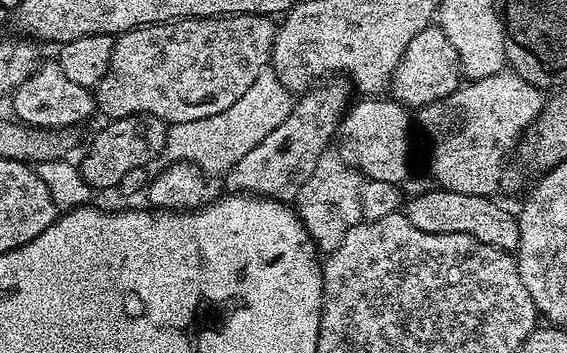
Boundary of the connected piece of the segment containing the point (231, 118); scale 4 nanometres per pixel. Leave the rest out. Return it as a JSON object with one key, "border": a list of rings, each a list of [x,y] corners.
{"border":[[[264,70],[233,105],[224,109],[224,113],[216,113],[216,117],[200,117],[200,121],[169,124],[164,147],[152,162],[153,170],[162,171],[169,163],[195,163],[207,176],[225,176],[248,149],[260,145],[260,141],[288,117],[294,105],[292,92],[276,77],[274,70]]]}

